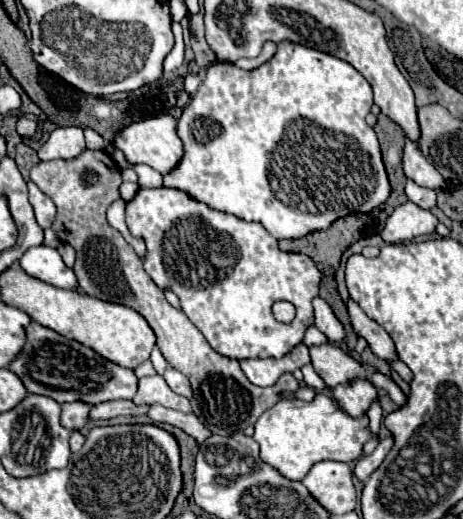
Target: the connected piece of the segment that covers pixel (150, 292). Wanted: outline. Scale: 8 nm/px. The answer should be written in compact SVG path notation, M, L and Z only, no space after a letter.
M85 149L75 159L53 159L47 163L37 163L31 169L31 181L47 195L57 207L57 217L53 221L55 235L69 243L77 251L75 275L79 287L97 299L119 303L135 309L145 317L149 327L157 337L157 347L169 365L189 377L193 387L193 413L203 421L203 425L217 435L231 435L255 425L259 415L279 401L279 393L293 393L299 385L291 373L285 373L271 387L257 387L247 381L245 373L239 369L235 359L223 357L211 349L205 337L195 329L181 309L167 303L163 291L145 273L141 259L125 243L121 233L113 229L107 219L107 207L119 199L121 173L117 163L107 151Z

